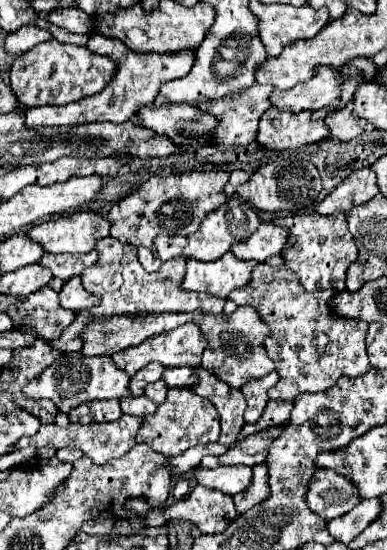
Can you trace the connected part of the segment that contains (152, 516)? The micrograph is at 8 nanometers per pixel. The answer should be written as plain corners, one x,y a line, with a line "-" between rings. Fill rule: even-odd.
196,485
188,499
176,501
170,507
164,507
164,511
152,511
144,513
148,515
150,527
160,527
168,519
184,519
194,523
202,533
220,533
236,519
236,509
230,495
224,495
222,491

